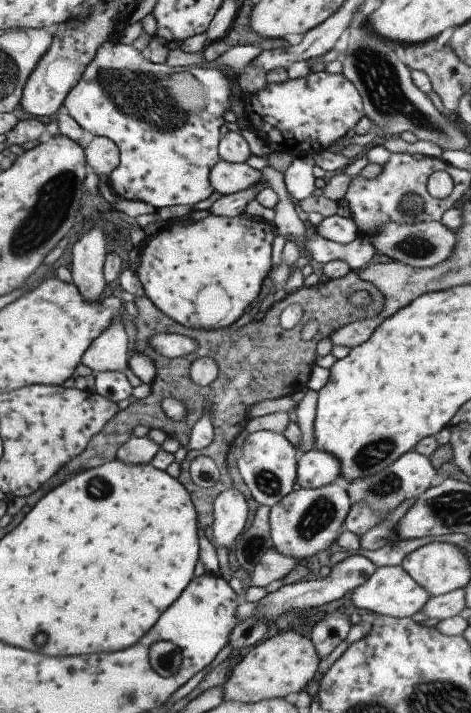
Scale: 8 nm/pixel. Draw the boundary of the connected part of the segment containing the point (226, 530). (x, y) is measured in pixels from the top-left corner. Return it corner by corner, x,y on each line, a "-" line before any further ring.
235,488
221,491
212,502
211,538
215,548
232,547
247,522
247,503

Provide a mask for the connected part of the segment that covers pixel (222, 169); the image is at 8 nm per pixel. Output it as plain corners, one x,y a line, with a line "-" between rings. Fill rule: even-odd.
217,161
209,171
209,184
217,194
228,195
256,185
261,172
247,166
247,163

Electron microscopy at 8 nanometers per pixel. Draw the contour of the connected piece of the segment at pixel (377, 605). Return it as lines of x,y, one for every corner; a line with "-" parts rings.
391,565
376,567
375,572
361,586
352,590
351,602
356,608
375,612
377,615
387,615
400,619
412,617
415,612
420,612
429,597
428,592
425,592
425,588
421,588
403,570
401,565

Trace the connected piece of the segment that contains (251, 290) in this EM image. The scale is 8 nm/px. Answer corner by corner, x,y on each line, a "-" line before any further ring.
244,212
234,217
220,217
208,214
202,220
194,222
179,222
175,220
170,222
156,236
152,236
142,243
139,258
139,265
134,274
138,276
139,282
143,288
144,296
147,297
165,316
178,322
181,326
188,329
215,330
222,329
235,322
244,310
252,305
253,300
261,290
261,282
268,276
269,267
271,265
271,241
275,236
275,229
272,223
267,221
259,222
247,216

